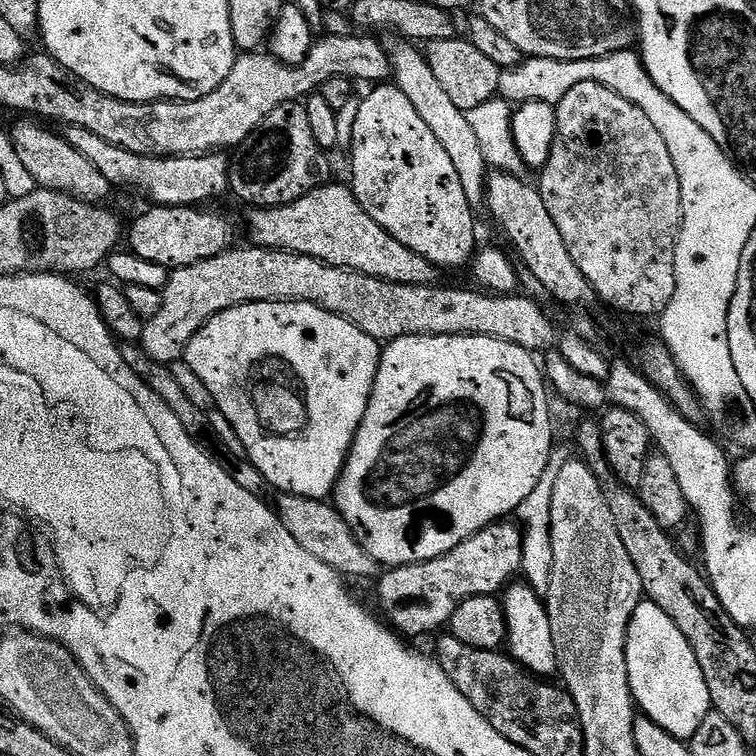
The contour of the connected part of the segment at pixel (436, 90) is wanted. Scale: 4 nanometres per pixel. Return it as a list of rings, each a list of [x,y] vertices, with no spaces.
[[[403,38],[395,42],[397,44],[393,48],[387,49],[388,60],[392,64],[391,79],[394,81],[394,86],[402,90],[406,98],[410,98],[410,103],[414,106],[414,110],[418,110],[422,122],[430,126],[434,138],[442,142],[442,150],[450,154],[450,162],[454,162],[454,170],[458,170],[458,182],[462,182],[462,190],[466,190],[466,198],[472,209],[483,209],[486,204],[486,177],[490,169],[482,154],[482,146],[474,134],[474,129],[470,126],[467,112],[458,110],[458,106],[450,102],[438,78],[434,78],[434,70],[430,70],[427,60],[424,59],[423,51],[415,43]]]

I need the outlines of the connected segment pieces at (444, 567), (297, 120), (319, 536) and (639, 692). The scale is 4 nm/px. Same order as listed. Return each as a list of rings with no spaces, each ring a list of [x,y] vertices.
[[[497,522],[489,528],[483,528],[445,556],[421,564],[389,567],[385,571],[388,573],[379,577],[383,619],[405,637],[424,636],[443,624],[445,627],[451,621],[454,610],[458,610],[466,598],[496,596],[501,590],[507,589],[513,583],[512,575],[520,572],[524,537],[523,531],[515,523],[508,523],[512,522]]]
[[[299,103],[283,104],[274,110],[235,149],[228,165],[228,186],[231,195],[252,208],[277,208],[293,204],[325,183],[325,149],[314,142],[310,118]]]
[[[287,494],[281,495],[279,499],[278,515],[282,526],[290,530],[290,538],[294,538],[294,542],[298,542],[302,550],[314,554],[314,558],[326,562],[326,566],[330,566],[344,578],[372,575],[375,577],[377,575],[376,560],[370,558],[370,554],[366,554],[366,550],[358,542],[358,538],[350,530],[348,523],[342,518],[340,511],[328,500],[311,500]]]
[[[641,599],[632,615],[626,634],[626,670],[635,707],[647,719],[662,726],[662,730],[669,732],[674,739],[683,742],[691,741],[698,726],[702,726],[702,722],[713,711],[710,690],[706,686],[702,666],[698,666],[698,658],[694,654],[692,644],[686,642],[682,630],[674,626],[670,614],[666,614],[666,610],[659,608],[653,600]]]

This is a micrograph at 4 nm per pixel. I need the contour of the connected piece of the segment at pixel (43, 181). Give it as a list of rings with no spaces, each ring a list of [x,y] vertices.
[[[24,118],[21,124],[16,124],[10,128],[10,135],[14,144],[14,150],[18,152],[18,159],[22,166],[26,166],[26,171],[34,178],[36,185],[42,188],[49,188],[55,192],[64,192],[68,196],[73,196],[76,200],[84,200],[88,204],[100,204],[111,192],[114,186],[106,177],[100,173],[78,150],[70,146],[70,142],[64,139],[63,135],[51,132],[51,127],[37,122],[32,118]]]

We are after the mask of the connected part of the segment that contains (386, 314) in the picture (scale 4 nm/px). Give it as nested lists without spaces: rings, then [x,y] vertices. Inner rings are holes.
[[[237,247],[231,252],[223,252],[218,254],[218,258],[210,258],[194,266],[177,268],[169,275],[160,294],[162,307],[158,309],[158,314],[154,314],[154,318],[147,320],[142,338],[138,342],[144,349],[144,355],[149,356],[154,362],[169,366],[183,361],[188,351],[188,343],[210,318],[231,308],[258,302],[313,304],[325,308],[335,316],[346,318],[354,326],[358,326],[358,330],[370,334],[381,342],[397,340],[403,336],[493,336],[514,346],[522,346],[533,354],[540,354],[540,351],[543,353],[551,349],[558,340],[558,331],[556,332],[555,326],[552,325],[551,318],[534,301],[527,300],[532,299],[527,295],[524,297],[520,296],[521,294],[489,294],[484,290],[471,292],[468,288],[391,284],[388,280],[352,272],[349,268],[335,268],[322,260],[315,260],[302,254],[276,252],[272,248],[247,247]]]

